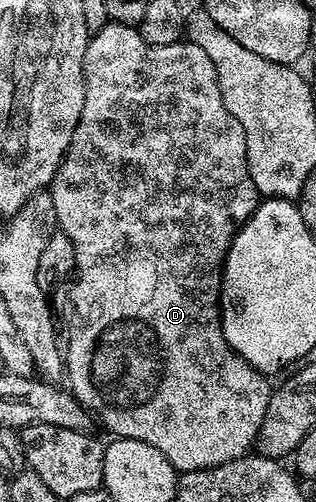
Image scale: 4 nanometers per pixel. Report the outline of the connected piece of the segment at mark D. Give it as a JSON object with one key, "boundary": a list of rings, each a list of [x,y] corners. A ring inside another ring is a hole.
{"boundary":[[[108,21],[105,27],[90,34],[83,60],[83,82],[85,103],[81,107],[81,119],[77,119],[73,139],[49,186],[56,226],[69,235],[75,252],[73,273],[76,277],[71,289],[71,314],[67,317],[67,345],[65,341],[65,381],[69,391],[111,435],[137,439],[149,443],[149,447],[157,447],[157,451],[161,451],[180,474],[212,469],[248,456],[267,414],[273,385],[229,347],[219,319],[219,288],[223,285],[223,260],[235,232],[251,218],[261,194],[256,191],[249,175],[245,131],[241,131],[241,123],[229,115],[229,107],[225,107],[225,99],[221,99],[217,67],[213,67],[209,55],[191,41],[165,47],[147,45],[136,26]]]}

